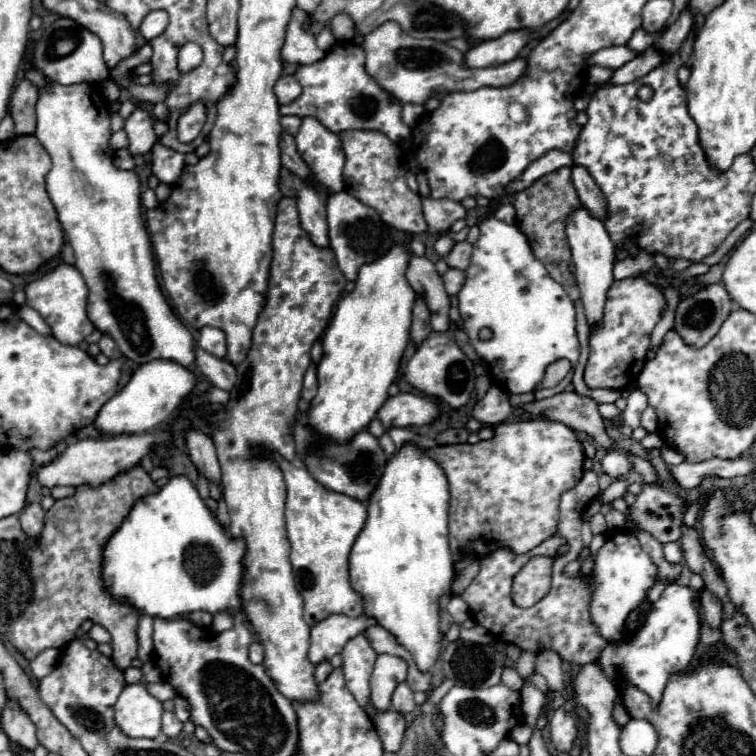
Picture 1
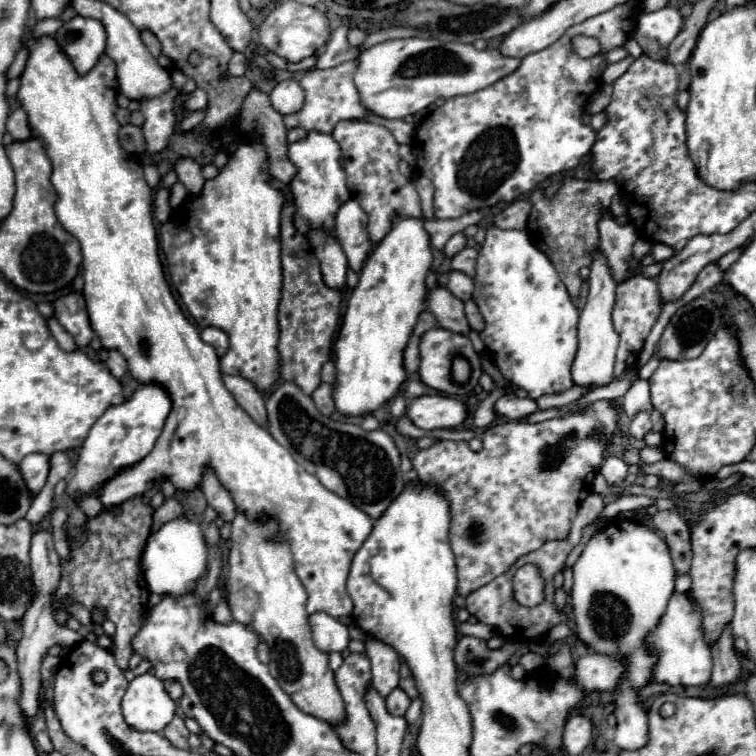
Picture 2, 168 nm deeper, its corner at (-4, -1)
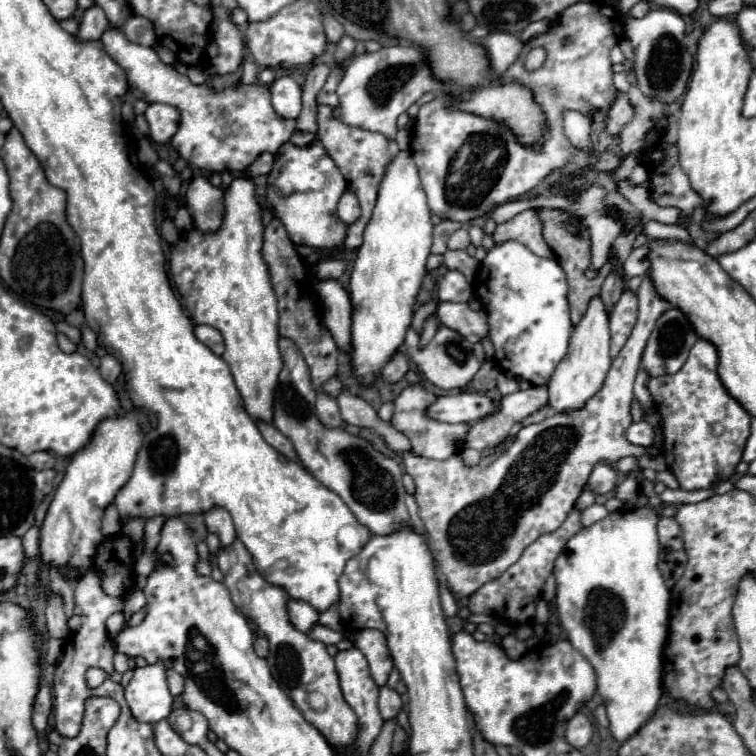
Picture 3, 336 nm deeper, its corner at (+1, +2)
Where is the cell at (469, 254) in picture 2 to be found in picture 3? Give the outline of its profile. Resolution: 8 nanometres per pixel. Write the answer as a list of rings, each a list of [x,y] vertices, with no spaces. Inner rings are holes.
[[[446,251],[444,253],[444,265],[448,269],[460,271],[468,281],[472,281],[480,263],[476,261],[476,257],[468,255],[466,251]]]

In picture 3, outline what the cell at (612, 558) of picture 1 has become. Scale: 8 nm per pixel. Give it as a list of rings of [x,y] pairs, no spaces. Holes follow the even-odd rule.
[[[640,507],[640,509],[630,509],[630,511],[616,511],[610,513],[610,517],[584,527],[580,533],[576,533],[566,547],[562,549],[562,553],[556,559],[554,565],[554,577],[556,577],[556,609],[560,615],[560,623],[568,633],[568,641],[592,663],[592,667],[596,669],[598,675],[598,693],[604,699],[606,705],[606,713],[610,719],[610,733],[614,735],[616,741],[626,741],[628,737],[632,737],[644,723],[646,719],[656,711],[660,695],[662,695],[662,647],[666,641],[666,633],[668,633],[668,607],[670,607],[670,589],[664,583],[664,577],[658,569],[658,553],[660,553],[660,543],[658,543],[658,535],[656,535],[656,523],[658,523],[658,515],[654,509],[650,507]]]

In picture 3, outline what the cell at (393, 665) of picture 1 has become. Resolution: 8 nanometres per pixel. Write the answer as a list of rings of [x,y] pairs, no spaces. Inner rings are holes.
[[[362,629],[358,631],[354,645],[364,653],[370,665],[370,675],[378,687],[384,687],[388,681],[388,675],[394,667],[390,651],[386,647],[384,633],[378,633],[376,629]]]

